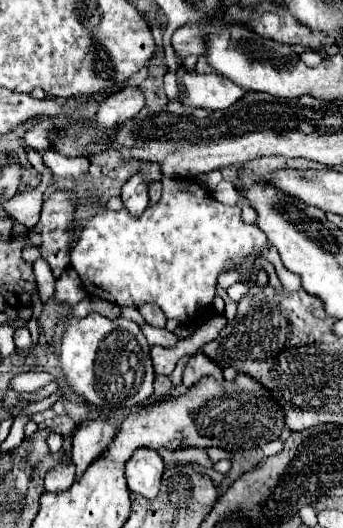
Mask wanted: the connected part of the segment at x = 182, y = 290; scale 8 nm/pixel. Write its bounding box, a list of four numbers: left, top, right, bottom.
[70,177,270,325]

